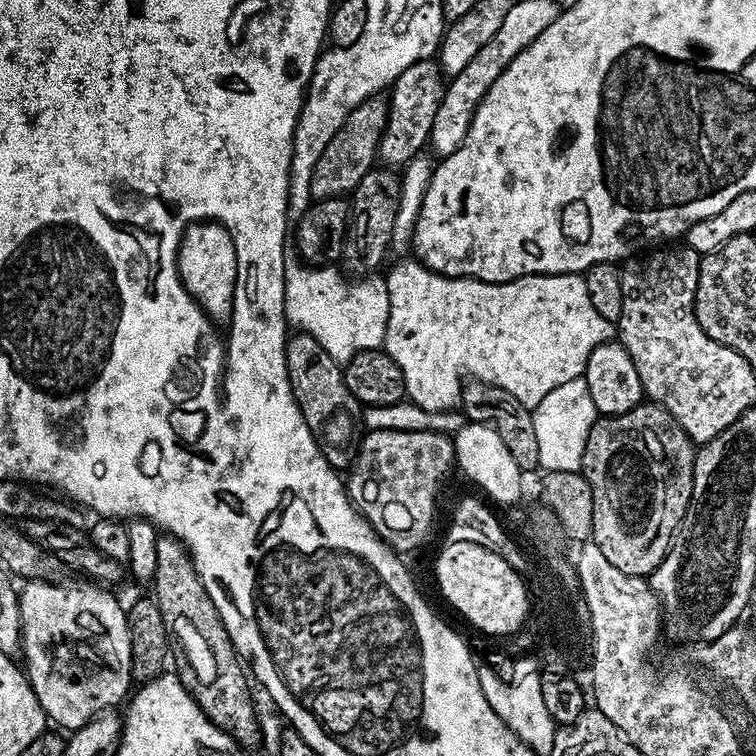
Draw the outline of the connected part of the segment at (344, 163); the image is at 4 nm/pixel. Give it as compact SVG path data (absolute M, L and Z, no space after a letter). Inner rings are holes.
M383 95L371 96L344 119L343 126L338 130L338 134L334 134L334 138L330 138L326 150L322 150L322 158L318 158L312 171L310 190L313 201L339 200L347 197L374 168L380 154L382 134L388 121L388 103Z

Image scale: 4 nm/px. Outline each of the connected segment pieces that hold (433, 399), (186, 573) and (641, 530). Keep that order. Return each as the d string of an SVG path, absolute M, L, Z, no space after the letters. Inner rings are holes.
M409 258L402 264L396 265L389 273L387 272L386 279L390 294L390 318L382 348L383 351L390 354L390 358L394 358L394 362L398 362L398 366L404 371L407 399L409 401L412 399L424 412L448 412L455 404L457 407L461 403L462 379L460 380L460 375L463 372L476 372L472 373L475 379L482 380L485 384L505 388L510 394L514 394L518 398L518 402L522 402L534 410L538 406L538 402L542 402L542 398L546 398L546 394L550 394L550 390L562 386L562 382L581 379L593 350L600 344L609 343L614 336L613 321L602 318L602 314L598 314L598 310L594 310L594 302L590 302L590 290L586 290L584 276L580 274L523 276L505 284L491 284L481 280L471 280L465 276L462 278L443 276L437 272L432 272L419 260Z
M161 535L158 570L154 570L151 587L156 588L154 599L162 610L162 622L166 622L171 643L184 659L178 667L182 686L186 686L188 693L196 699L206 718L235 738L237 744L253 746L258 743L260 724L256 721L245 665L230 642L230 634L226 634L226 626L222 626L222 618L218 610L214 610L214 602L210 602L210 594L206 594L206 586L202 586L202 578L198 578L194 562L181 540Z
M641 402L638 406L634 406L634 410L626 410L626 414L597 415L594 426L590 426L586 450L582 454L582 471L590 482L590 490L594 494L594 526L592 527L591 543L596 544L598 550L602 550L602 554L606 554L606 558L610 558L610 562L614 562L614 566L618 566L618 570L622 570L627 576L651 577L655 568L664 561L664 555L668 553L668 549L672 547L672 541L677 535L678 529L683 525L685 516L688 515L688 504L692 500L696 449L697 445L686 434L686 430L682 430L682 426L678 426L675 418L662 405L651 402Z

